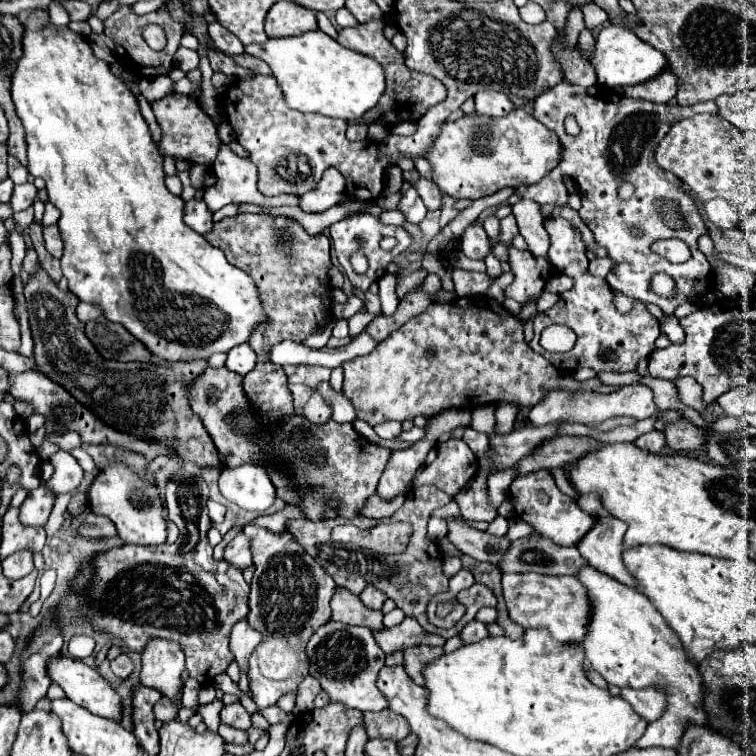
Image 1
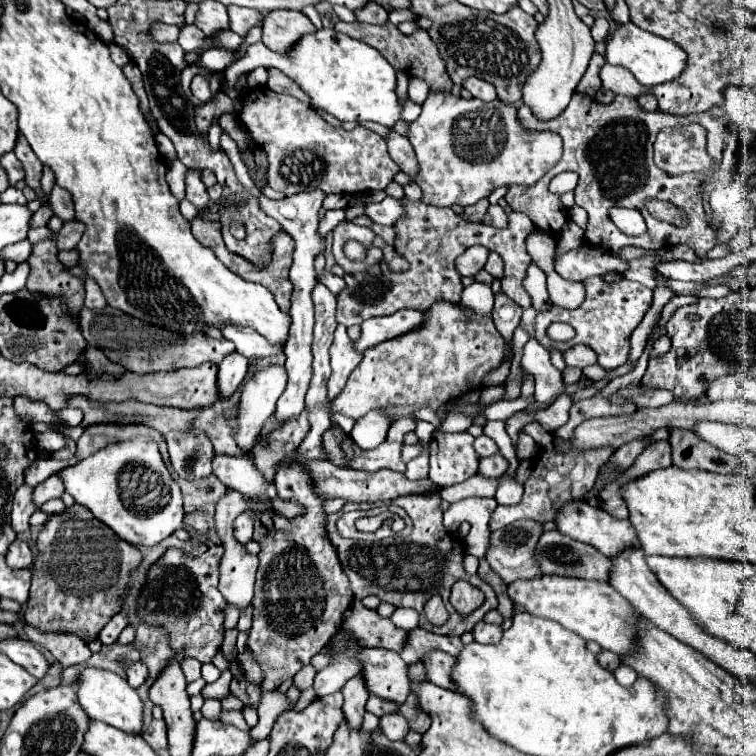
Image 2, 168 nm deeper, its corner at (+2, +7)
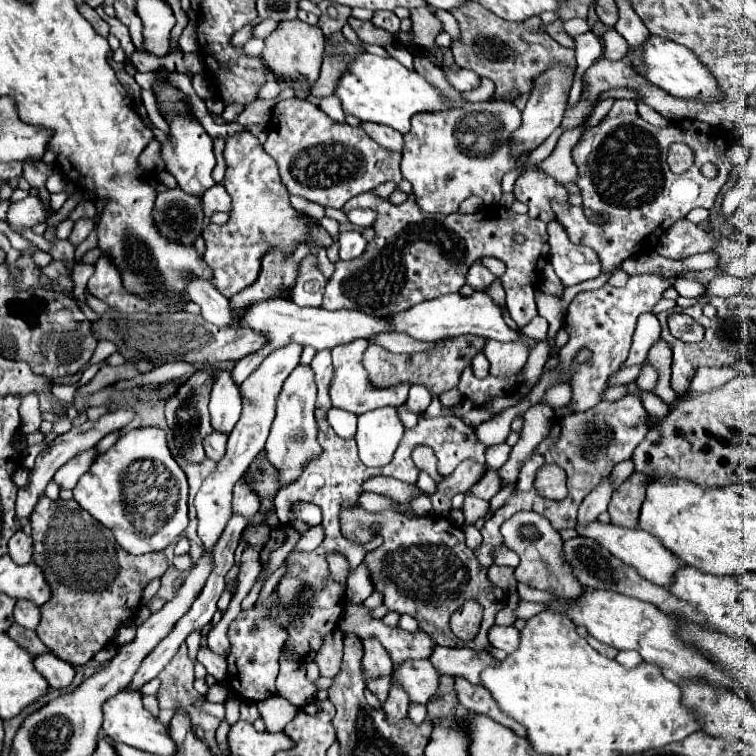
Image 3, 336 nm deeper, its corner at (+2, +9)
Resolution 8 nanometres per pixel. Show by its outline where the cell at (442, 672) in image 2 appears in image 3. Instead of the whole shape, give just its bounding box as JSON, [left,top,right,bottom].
[454,677,526,737]

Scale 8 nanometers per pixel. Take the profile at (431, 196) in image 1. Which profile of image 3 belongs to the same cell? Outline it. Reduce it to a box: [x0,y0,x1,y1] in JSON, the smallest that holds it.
[362,123,404,151]

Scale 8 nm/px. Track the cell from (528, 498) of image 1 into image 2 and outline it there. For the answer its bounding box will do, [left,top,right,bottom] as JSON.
[556,501,640,557]

